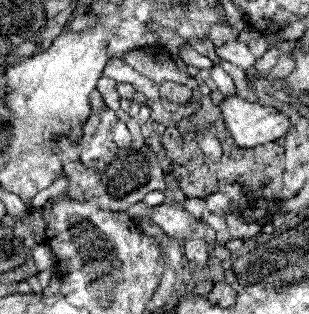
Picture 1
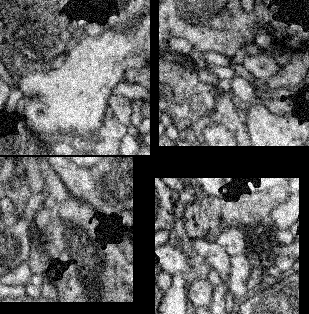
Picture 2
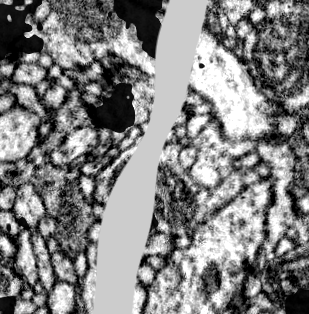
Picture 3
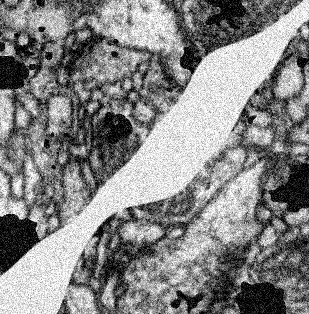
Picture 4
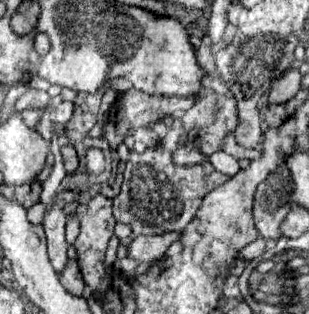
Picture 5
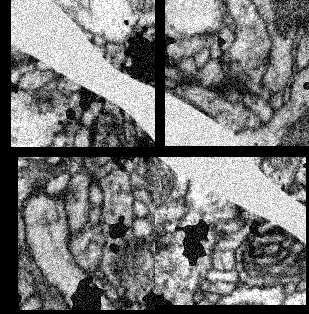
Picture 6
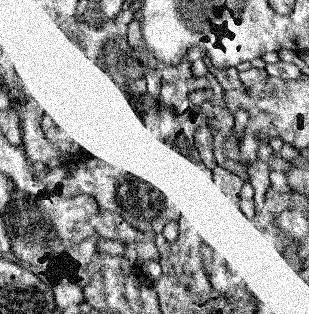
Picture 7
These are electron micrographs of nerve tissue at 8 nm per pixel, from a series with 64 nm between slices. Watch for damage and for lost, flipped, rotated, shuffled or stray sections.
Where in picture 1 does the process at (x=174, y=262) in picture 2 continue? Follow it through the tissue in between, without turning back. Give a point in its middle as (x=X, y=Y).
(x=176, y=224)

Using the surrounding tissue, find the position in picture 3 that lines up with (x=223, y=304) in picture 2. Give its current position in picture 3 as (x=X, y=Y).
(x=43, y=279)

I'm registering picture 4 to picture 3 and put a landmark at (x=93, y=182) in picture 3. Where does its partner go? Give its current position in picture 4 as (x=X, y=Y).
(x=88, y=163)

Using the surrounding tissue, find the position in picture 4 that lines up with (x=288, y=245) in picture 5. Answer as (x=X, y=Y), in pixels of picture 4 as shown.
(x=297, y=233)

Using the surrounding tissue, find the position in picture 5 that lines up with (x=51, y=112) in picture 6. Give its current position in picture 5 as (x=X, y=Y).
(x=43, y=137)

